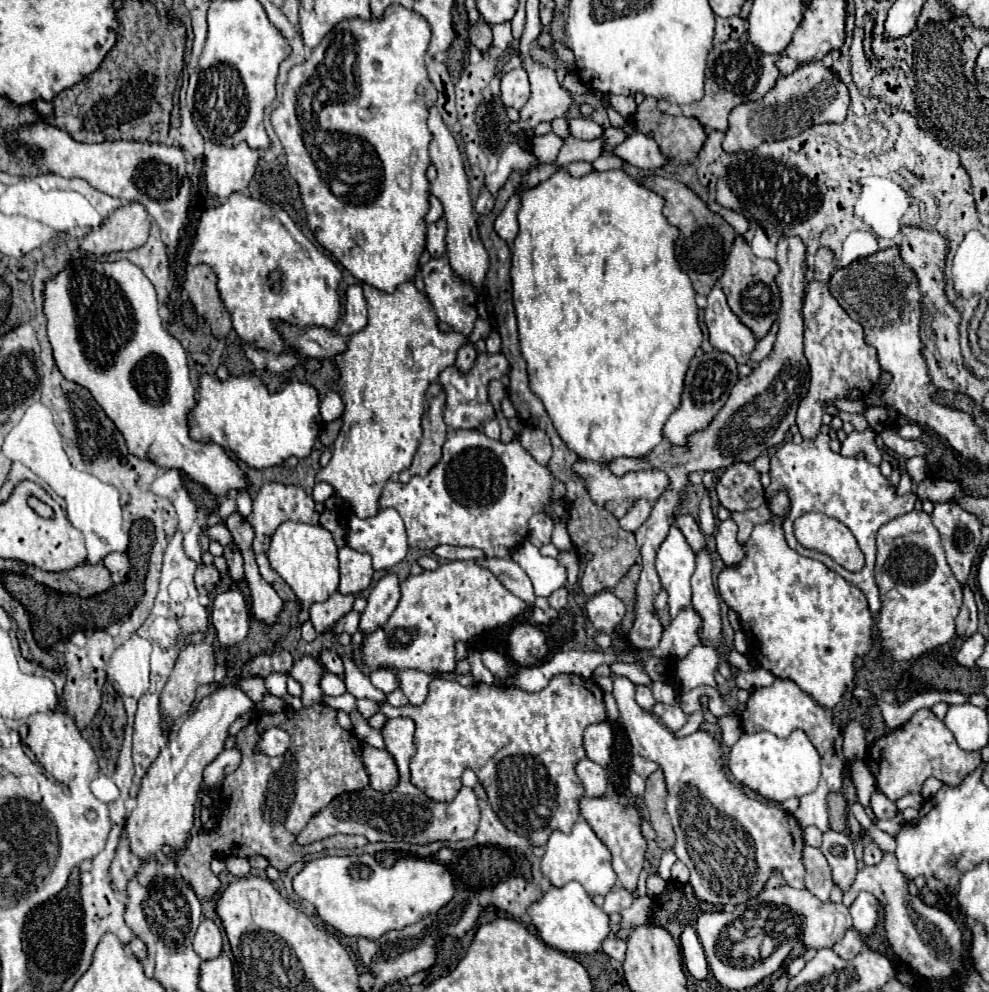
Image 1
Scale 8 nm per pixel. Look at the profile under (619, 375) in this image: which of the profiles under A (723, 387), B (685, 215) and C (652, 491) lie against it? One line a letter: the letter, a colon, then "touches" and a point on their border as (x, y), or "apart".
A: touches (680, 395)
B: touches (671, 225)
C: touches (594, 461)

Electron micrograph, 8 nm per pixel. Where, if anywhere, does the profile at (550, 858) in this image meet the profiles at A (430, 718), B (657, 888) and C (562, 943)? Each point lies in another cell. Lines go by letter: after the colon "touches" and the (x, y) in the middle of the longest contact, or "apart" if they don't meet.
A: touches (561, 831)
B: apart
C: touches (575, 881)

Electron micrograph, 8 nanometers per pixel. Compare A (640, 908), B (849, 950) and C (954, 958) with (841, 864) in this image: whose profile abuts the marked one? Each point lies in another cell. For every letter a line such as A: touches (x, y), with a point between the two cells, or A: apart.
A: apart
B: apart
C: touches (852, 883)

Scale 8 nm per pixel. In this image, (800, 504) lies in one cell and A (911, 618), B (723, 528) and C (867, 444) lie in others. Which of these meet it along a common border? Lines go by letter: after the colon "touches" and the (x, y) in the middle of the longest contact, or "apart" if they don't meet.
A: touches (876, 555)
B: apart
C: touches (870, 461)

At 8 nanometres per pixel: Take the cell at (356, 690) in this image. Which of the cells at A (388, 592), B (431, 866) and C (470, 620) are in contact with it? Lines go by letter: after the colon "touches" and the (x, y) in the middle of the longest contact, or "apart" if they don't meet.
A: apart
B: apart
C: touches (358, 667)

